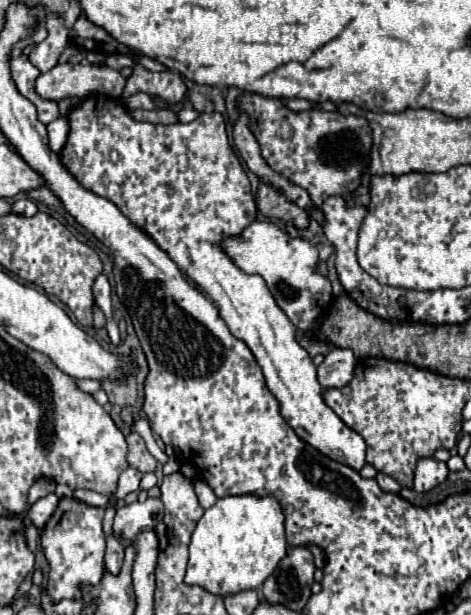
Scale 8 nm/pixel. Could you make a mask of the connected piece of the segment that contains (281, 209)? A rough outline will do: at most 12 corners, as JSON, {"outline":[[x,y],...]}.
{"outline":[[260,183],[258,209],[276,219],[308,227],[306,211]]}

